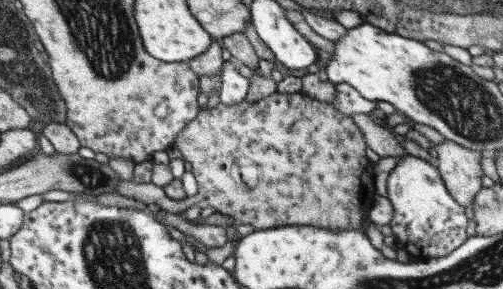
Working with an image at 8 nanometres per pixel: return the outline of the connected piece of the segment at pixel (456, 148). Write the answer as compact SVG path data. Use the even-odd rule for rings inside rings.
M444 140L434 148L439 154L435 164L448 193L461 206L472 206L476 194L482 189L481 160L484 154L465 149L453 140Z

